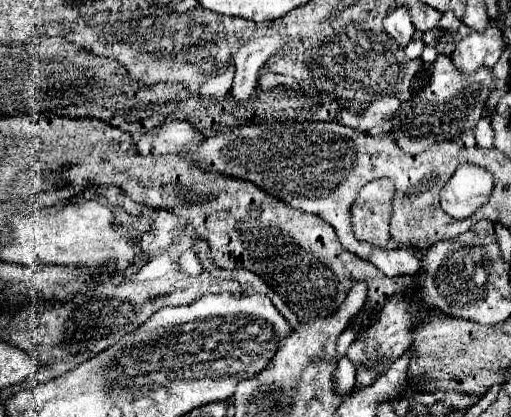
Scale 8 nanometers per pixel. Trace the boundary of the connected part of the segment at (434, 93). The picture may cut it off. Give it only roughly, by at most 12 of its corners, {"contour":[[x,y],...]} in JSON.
{"contour":[[439,54],[429,84],[371,136],[415,154],[427,142],[475,146],[493,84]]}

